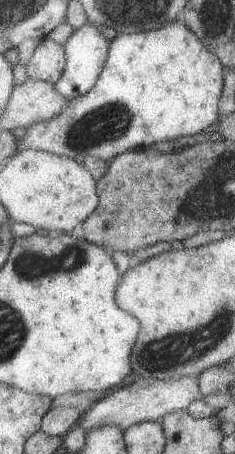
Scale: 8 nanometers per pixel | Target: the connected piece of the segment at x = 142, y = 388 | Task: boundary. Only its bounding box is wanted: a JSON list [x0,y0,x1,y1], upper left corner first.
[79,375,203,432]

